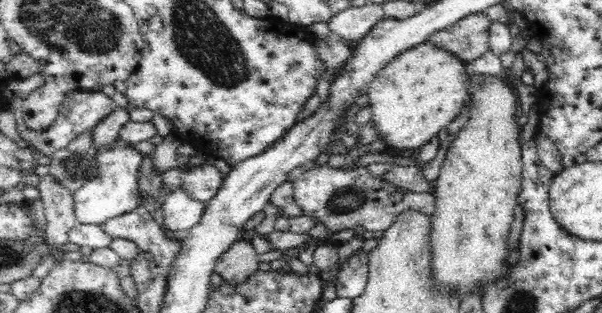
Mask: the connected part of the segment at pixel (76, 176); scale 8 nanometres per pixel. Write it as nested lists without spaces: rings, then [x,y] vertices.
[[[63,148],[59,151],[55,151],[50,158],[49,174],[69,191],[77,191],[85,182],[93,180],[94,177],[98,175],[98,163],[96,163],[96,157],[92,151],[73,152],[67,148]]]

